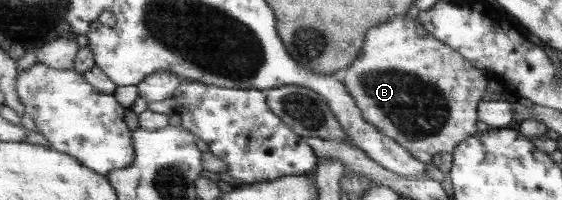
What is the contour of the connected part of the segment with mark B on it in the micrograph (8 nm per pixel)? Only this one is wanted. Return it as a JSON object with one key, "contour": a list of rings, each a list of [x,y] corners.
{"contour":[[[407,16],[369,29],[361,55],[346,70],[343,83],[363,118],[416,156],[426,165],[428,176],[438,182],[443,176],[431,158],[441,152],[452,153],[465,138],[478,132],[475,109],[487,87],[483,71],[477,71],[457,51]]]}

